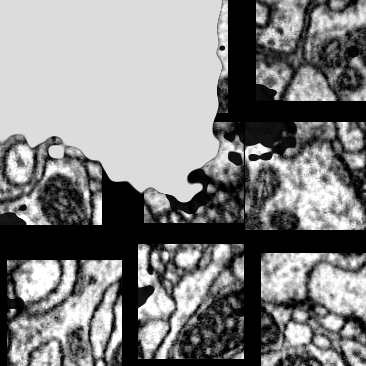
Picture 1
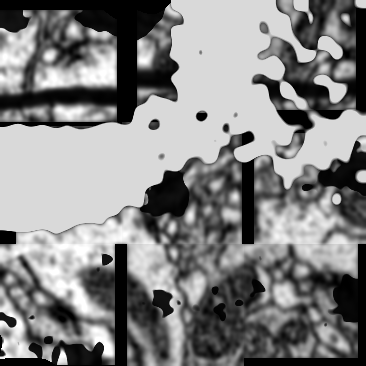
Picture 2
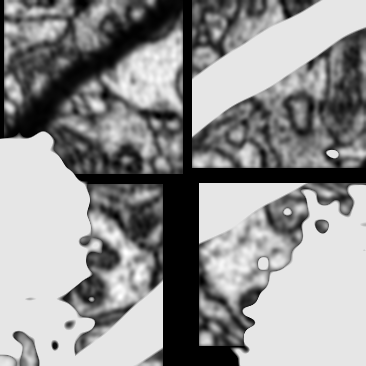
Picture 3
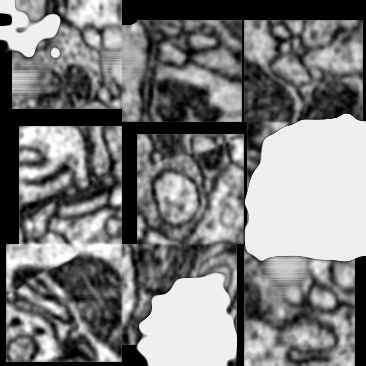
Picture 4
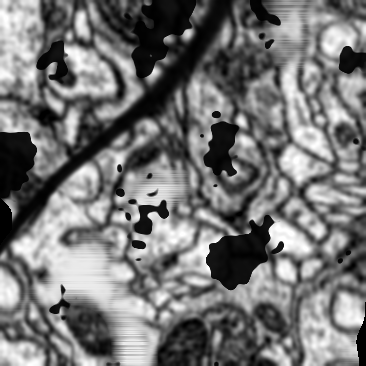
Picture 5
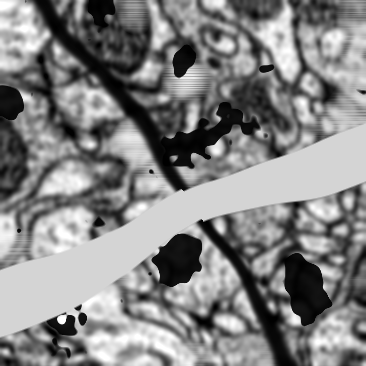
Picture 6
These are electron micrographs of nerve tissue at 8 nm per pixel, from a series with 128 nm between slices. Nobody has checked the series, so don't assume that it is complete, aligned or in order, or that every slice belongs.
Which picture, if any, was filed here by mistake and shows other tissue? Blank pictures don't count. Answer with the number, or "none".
none

